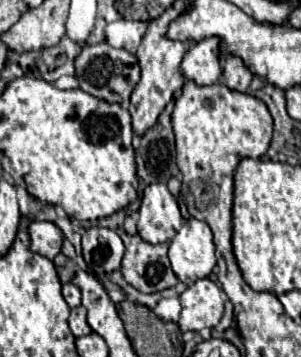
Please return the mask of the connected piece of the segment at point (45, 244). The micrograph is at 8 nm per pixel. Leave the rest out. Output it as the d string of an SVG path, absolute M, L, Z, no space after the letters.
M32 222L30 228L30 250L38 252L46 258L54 258L56 254L60 254L62 248L62 230L52 224L52 222Z

